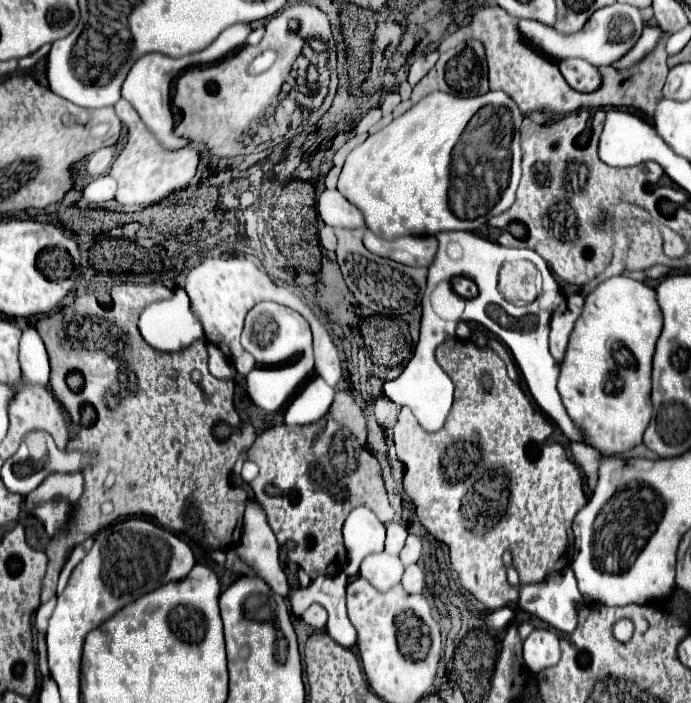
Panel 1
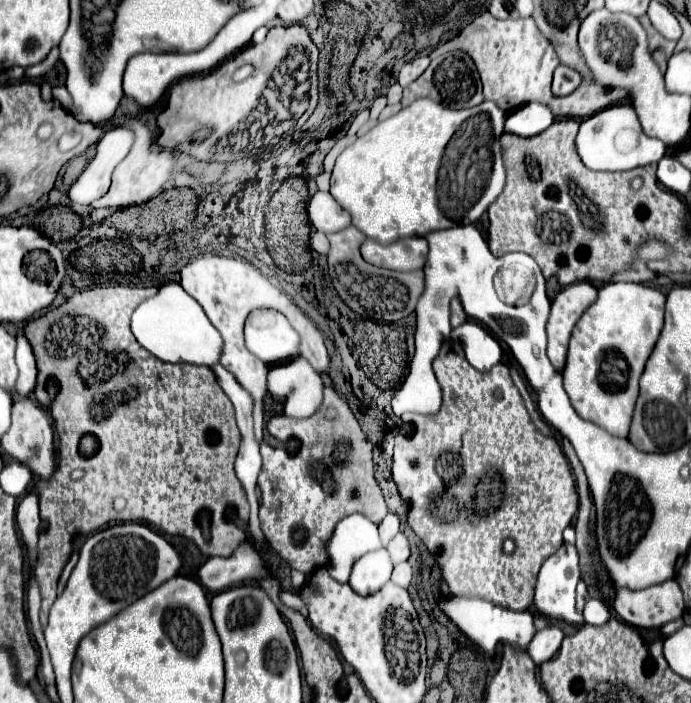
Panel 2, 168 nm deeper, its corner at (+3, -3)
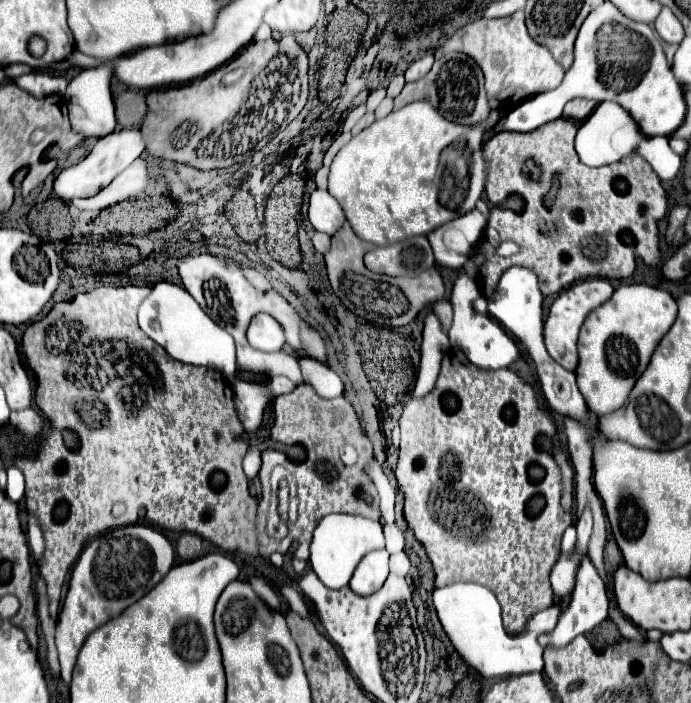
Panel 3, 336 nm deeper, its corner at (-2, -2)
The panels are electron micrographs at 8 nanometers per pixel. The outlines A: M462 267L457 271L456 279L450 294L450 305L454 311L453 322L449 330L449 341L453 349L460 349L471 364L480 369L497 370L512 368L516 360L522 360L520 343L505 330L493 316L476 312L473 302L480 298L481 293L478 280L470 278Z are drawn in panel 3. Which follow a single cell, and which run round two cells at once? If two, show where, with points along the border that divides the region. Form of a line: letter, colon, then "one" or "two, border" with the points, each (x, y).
A: one

